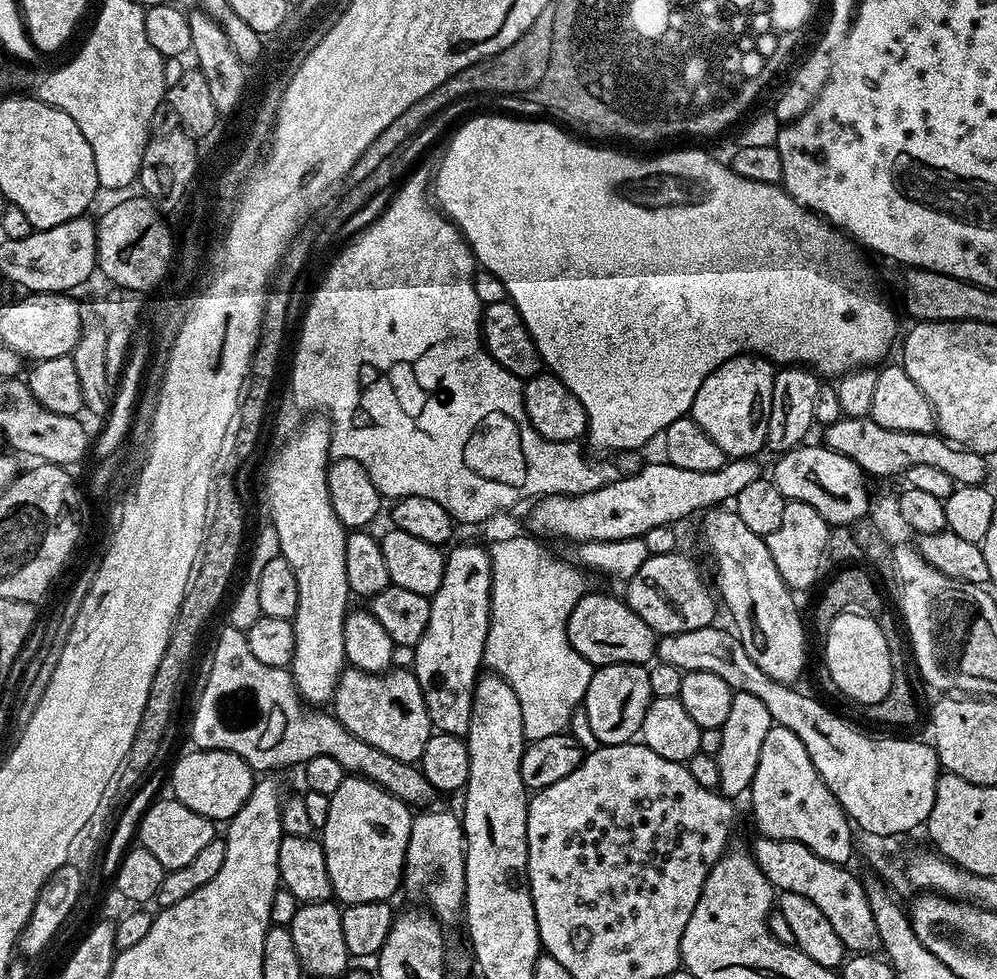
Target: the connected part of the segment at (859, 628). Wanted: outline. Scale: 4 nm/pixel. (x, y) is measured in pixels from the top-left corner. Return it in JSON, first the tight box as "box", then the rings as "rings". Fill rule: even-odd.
{"box":[823,612,892,706],"rings":[[[844,612],[823,633],[826,675],[834,678],[834,686],[857,706],[877,704],[886,698],[892,685],[892,652],[888,649],[888,636],[871,615],[862,612]]]}

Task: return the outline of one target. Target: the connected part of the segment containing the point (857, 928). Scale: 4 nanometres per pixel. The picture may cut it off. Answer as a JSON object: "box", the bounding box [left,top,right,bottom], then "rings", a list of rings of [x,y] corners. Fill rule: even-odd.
{"box":[754,839,880,954],"rings":[[[757,839],[754,855],[756,864],[766,874],[773,889],[780,892],[802,894],[802,898],[810,898],[822,914],[834,926],[838,938],[842,938],[845,949],[852,954],[872,954],[880,948],[878,926],[874,926],[874,914],[866,898],[864,883],[861,877],[847,872],[849,869],[842,864],[835,864],[826,858],[818,858],[814,850],[802,846],[802,842],[793,840]]]}

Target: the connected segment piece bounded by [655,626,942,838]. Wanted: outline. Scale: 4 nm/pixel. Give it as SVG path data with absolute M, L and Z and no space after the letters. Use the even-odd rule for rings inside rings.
M719 626L703 628L702 630L686 630L686 634L670 634L669 636L660 636L656 642L656 660L667 662L670 666L678 666L680 672L697 672L698 670L706 670L706 674L718 674L718 678L723 678L726 681L726 686L730 686L733 693L745 692L746 694L754 694L754 698L759 698L766 705L766 710L770 710L770 718L773 725L781 728L789 728L794 730L794 734L798 734L802 746L806 746L806 754L810 754L810 762L814 762L814 770L818 770L818 774L822 778L822 782L826 782L826 786L830 790L830 794L834 794L834 798L844 808L844 813L848 815L849 820L860 832L869 832L870 834L887 834L887 836L903 837L903 832L912 832L916 827L923 825L928 819L930 810L934 806L934 794L936 793L936 784L942 775L940 767L940 759L936 757L935 747L931 743L923 744L920 740L899 740L896 736L867 736L864 732L859 732L854 725L848 720L843 720L839 716L839 711L833 710L823 699L815 700L812 696L807 696L804 692L799 692L799 687L783 684L774 678L770 678L770 674L766 674L766 670L758 670L758 666L754 662L754 658L750 658L750 654L746 654L746 646L742 646L740 637L735 631Z

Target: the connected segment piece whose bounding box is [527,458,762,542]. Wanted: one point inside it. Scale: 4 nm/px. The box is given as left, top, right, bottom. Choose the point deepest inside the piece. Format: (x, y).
(659, 494)

